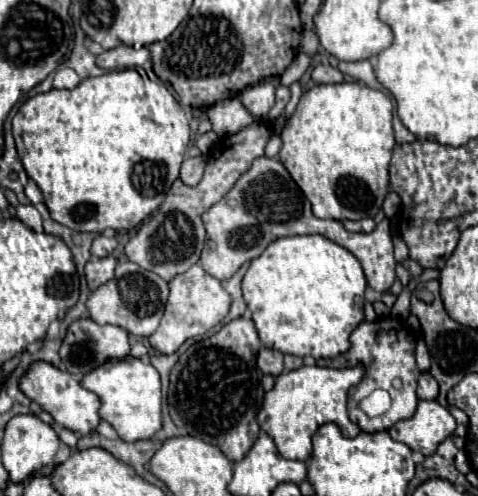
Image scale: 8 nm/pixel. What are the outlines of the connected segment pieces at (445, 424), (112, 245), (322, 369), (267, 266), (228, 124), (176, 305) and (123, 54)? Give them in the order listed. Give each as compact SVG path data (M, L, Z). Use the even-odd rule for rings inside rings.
M421 400L417 412L411 418L393 424L389 434L393 440L407 444L411 450L431 456L445 438L453 436L455 426L455 418L447 408L435 400Z
M99 234L99 236L95 236L95 240L93 240L93 246L91 246L91 256L93 256L93 258L111 256L115 248L117 248L117 240L115 240L115 238L107 238L107 236Z
M363 364L355 368L327 368L327 366L303 366L299 370L283 372L275 378L273 390L265 394L263 408L257 414L259 426L267 432L283 458L307 460L311 456L311 436L315 430L327 422L339 424L343 436L353 438L361 430L349 420L347 414L347 392L351 386L359 384L365 374Z
M287 236L271 242L261 256L251 260L243 276L243 298L253 314L259 338L267 348L293 356L335 358L349 350L351 332L363 322L367 280L359 260L325 236Z
M229 98L213 104L207 110L207 116L213 124L213 132L217 132L219 136L233 136L255 122L255 116L251 116L247 108L243 108L239 98Z
M193 264L187 272L175 276L169 282L169 300L165 306L163 320L159 328L149 336L151 346L161 354L173 354L187 338L202 340L214 326L221 324L231 304L231 296L219 280L209 276L201 264Z
M117 46L113 50L105 50L97 56L97 66L105 70L123 70L143 66L150 60L148 48L135 50L131 46Z

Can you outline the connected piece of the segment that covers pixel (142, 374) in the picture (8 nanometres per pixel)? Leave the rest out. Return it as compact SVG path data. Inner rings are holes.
M133 356L107 360L103 366L89 372L81 384L101 398L101 418L107 420L125 442L151 438L161 428L161 380L151 364Z

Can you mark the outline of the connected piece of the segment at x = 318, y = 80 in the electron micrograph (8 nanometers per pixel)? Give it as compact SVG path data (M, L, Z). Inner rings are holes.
M319 64L313 68L313 80L315 84L337 84L337 82L343 82L343 74L333 66Z

